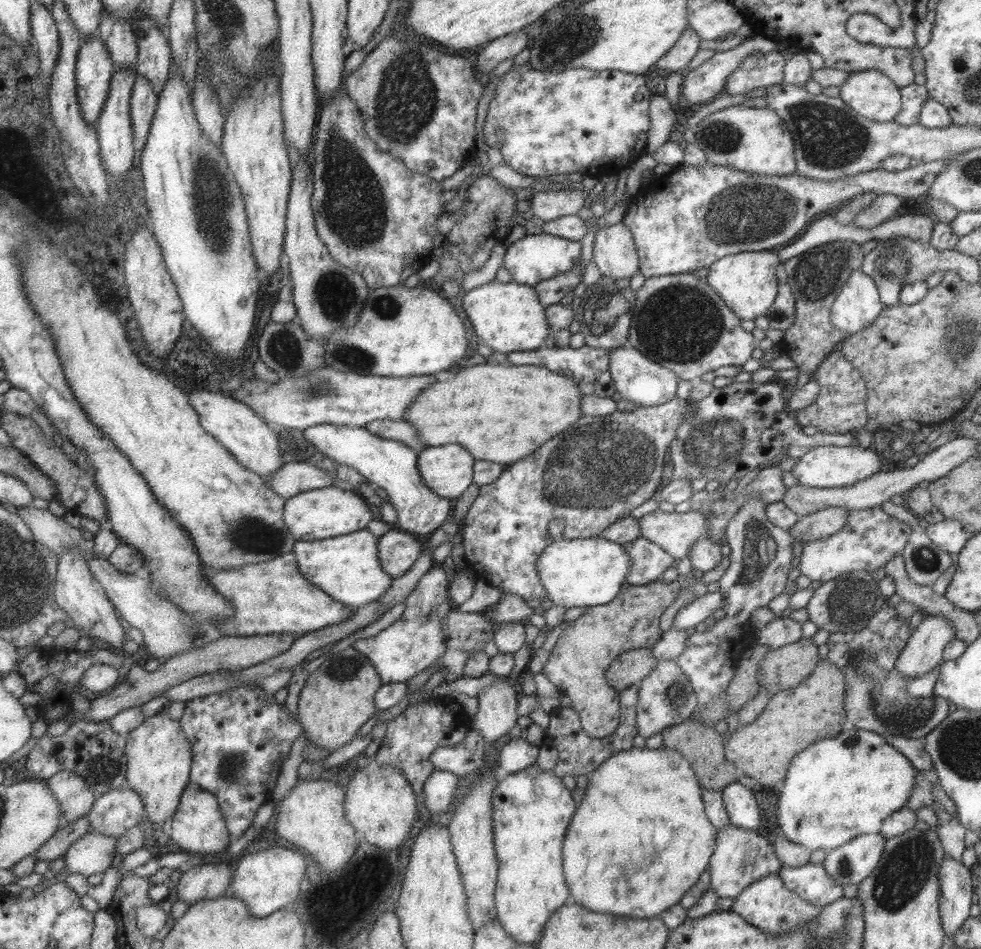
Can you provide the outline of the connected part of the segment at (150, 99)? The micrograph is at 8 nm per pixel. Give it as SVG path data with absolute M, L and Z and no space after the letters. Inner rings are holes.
M138 75L130 96L130 116L134 132L133 138L140 148L148 140L148 133L156 114L157 104L158 97L154 88L148 84L146 78Z

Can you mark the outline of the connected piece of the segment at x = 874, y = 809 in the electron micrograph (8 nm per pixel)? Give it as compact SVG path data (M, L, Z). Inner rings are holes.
M846 720L843 724L842 730L838 733L836 738L826 738L820 742L814 742L810 748L806 748L804 752L800 752L792 764L788 765L787 775L781 783L780 802L777 810L778 816L778 832L781 833L786 839L794 844L800 844L808 847L811 851L817 851L822 848L827 852L850 842L852 839L861 835L879 834L885 818L890 814L896 812L899 808L905 806L910 793L912 792L913 784L915 783L915 776L918 770L912 766L912 763L906 756L900 754L887 740L885 735L881 735L869 730L864 730L854 726L850 720Z

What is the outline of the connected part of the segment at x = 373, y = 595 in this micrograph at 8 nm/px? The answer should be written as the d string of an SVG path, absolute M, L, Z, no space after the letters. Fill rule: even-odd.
M364 528L334 538L296 541L291 551L296 556L300 575L332 599L356 610L370 602L376 602L392 586L393 577L384 573L378 559L378 539Z

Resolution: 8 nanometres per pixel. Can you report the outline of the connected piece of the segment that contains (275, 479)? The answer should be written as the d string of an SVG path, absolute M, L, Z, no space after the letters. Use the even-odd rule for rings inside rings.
M302 460L286 462L275 473L264 477L269 487L285 499L299 492L327 487L333 478L333 472Z

